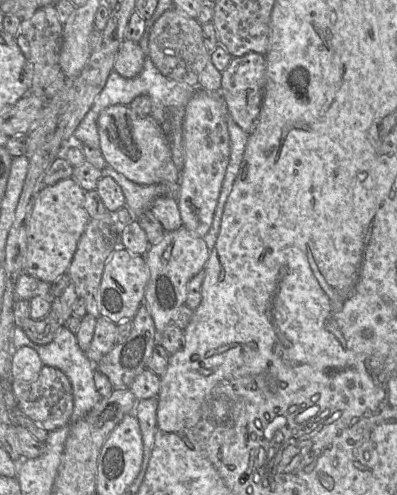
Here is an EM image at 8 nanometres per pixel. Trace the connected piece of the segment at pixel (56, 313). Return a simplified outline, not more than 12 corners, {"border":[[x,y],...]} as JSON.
{"border":[[60,297],[42,320],[26,319],[21,329],[37,345],[53,341],[65,326]]}

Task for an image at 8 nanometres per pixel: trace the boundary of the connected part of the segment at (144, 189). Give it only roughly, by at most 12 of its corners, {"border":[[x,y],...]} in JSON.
{"border":[[110,166],[101,170],[121,187],[125,206],[139,219],[159,196],[176,194],[166,184],[140,185]]}

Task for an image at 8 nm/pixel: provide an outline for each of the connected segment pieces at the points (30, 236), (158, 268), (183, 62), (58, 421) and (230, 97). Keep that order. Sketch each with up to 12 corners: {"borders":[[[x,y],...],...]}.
{"borders":[[[72,177],[40,190],[24,273],[67,273],[90,220]],[[183,226],[145,254],[143,304],[158,333],[205,268],[204,238]],[[171,7],[149,56],[166,78],[198,86],[210,59],[202,24]],[[43,365],[35,380],[13,380],[22,412],[47,432],[69,422],[72,386]],[[233,57],[219,95],[245,133],[264,98],[266,57]]]}

